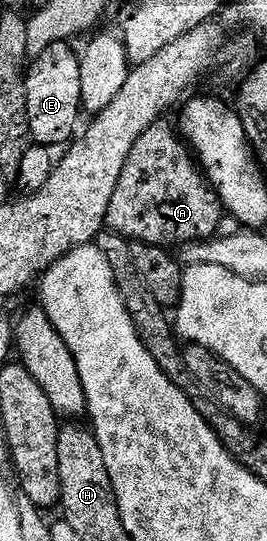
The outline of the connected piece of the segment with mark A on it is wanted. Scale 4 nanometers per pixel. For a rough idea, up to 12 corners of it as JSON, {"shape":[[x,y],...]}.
{"shape":[[176,125],[137,138],[106,227],[175,250],[225,209]]}

